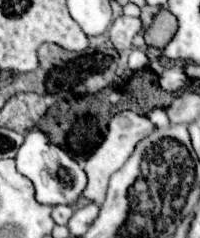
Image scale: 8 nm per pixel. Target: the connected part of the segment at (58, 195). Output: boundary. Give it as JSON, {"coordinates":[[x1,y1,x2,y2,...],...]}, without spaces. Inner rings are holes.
{"coordinates":[[31,129,25,135,23,145,17,151,17,169,19,173,23,173,25,177,29,177,35,185,35,197,39,203,45,205,73,205,81,191,87,185,87,175,83,173,83,169,57,145,51,143,49,135,41,129]]}

